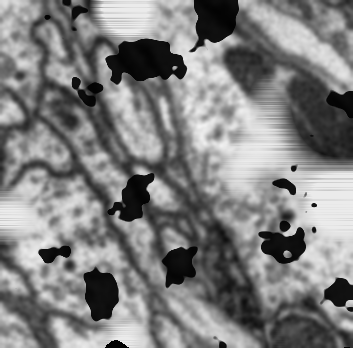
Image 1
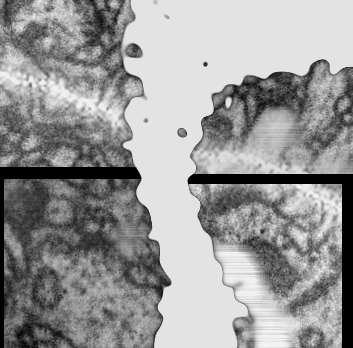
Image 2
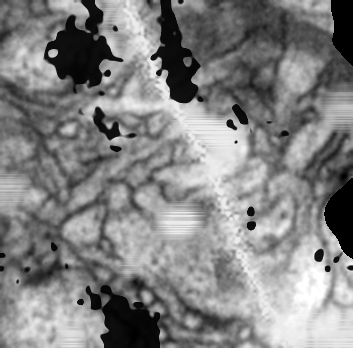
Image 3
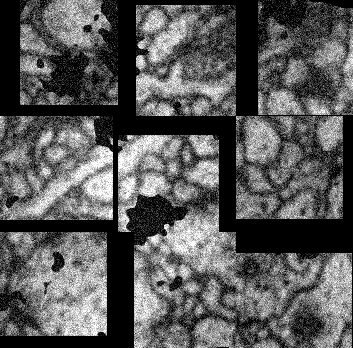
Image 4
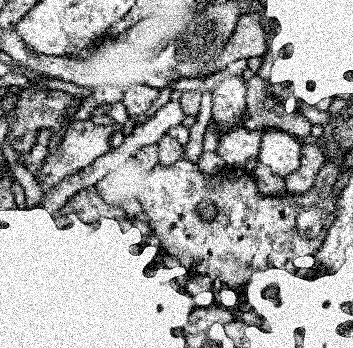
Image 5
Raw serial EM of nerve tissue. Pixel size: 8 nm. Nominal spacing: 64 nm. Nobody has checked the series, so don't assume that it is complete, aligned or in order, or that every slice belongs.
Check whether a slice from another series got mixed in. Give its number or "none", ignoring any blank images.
1

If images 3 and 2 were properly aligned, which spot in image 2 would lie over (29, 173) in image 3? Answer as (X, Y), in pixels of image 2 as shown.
(61, 129)

